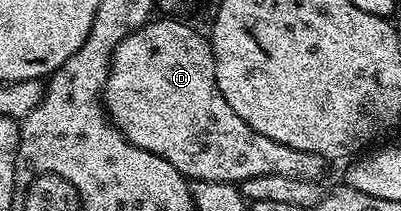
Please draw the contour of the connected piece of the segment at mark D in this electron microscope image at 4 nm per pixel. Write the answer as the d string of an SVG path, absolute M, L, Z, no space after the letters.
M165 16L162 22L151 20L141 26L131 36L127 36L115 48L113 59L109 61L109 75L103 91L103 105L110 122L132 146L155 152L163 156L167 164L179 168L183 177L199 180L219 180L240 184L255 176L288 176L290 180L324 179L327 159L311 152L299 152L299 148L287 148L255 132L235 113L235 108L223 100L219 84L215 80L215 60L213 48L208 37L192 30L185 22L176 22L176 17Z

